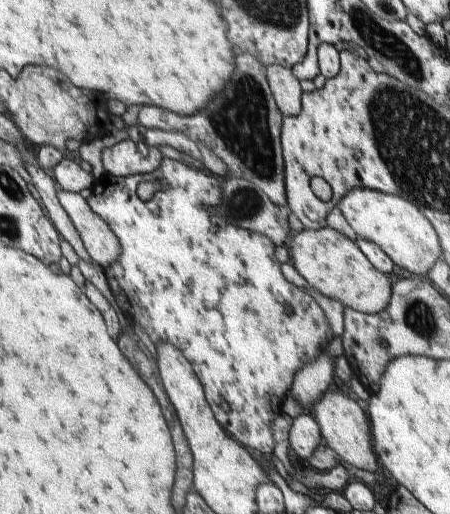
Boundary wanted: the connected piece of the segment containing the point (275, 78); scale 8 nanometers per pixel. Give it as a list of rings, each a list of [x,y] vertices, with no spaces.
[[[270,64],[267,67],[267,75],[281,114],[284,117],[297,116],[301,110],[301,97],[304,93],[300,88],[300,80],[291,68],[280,64]]]

